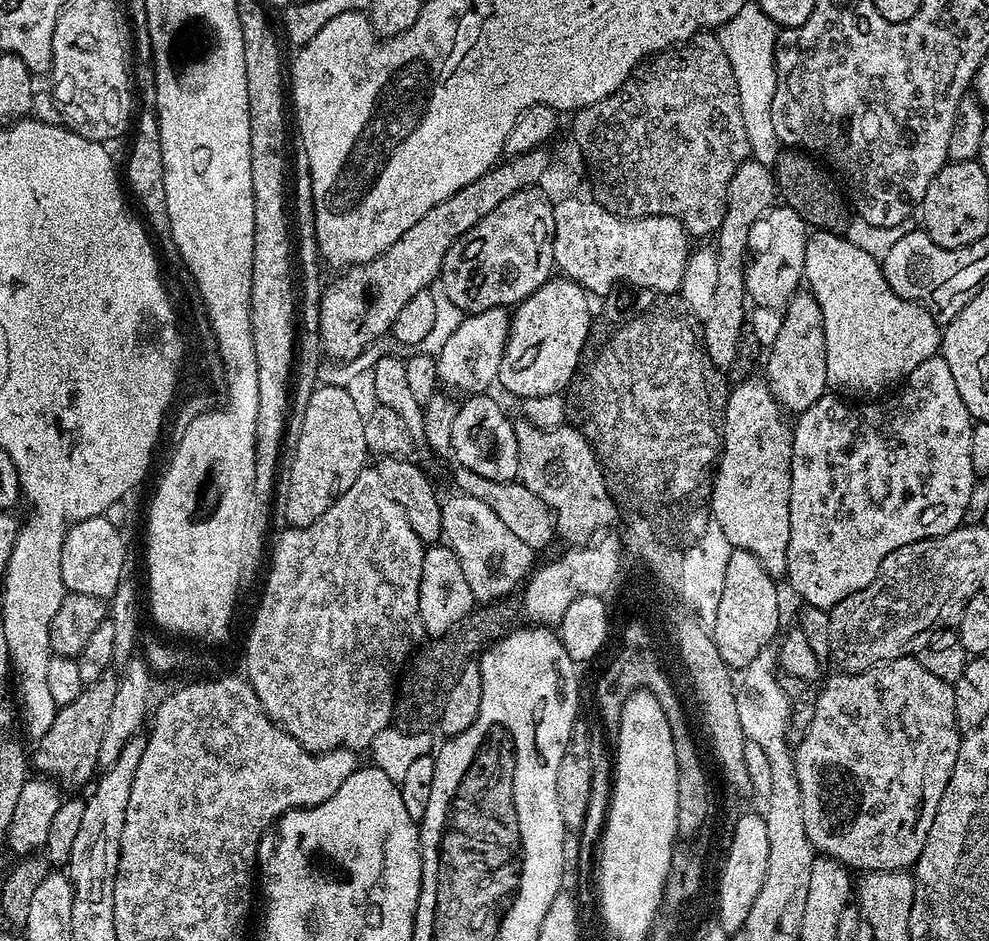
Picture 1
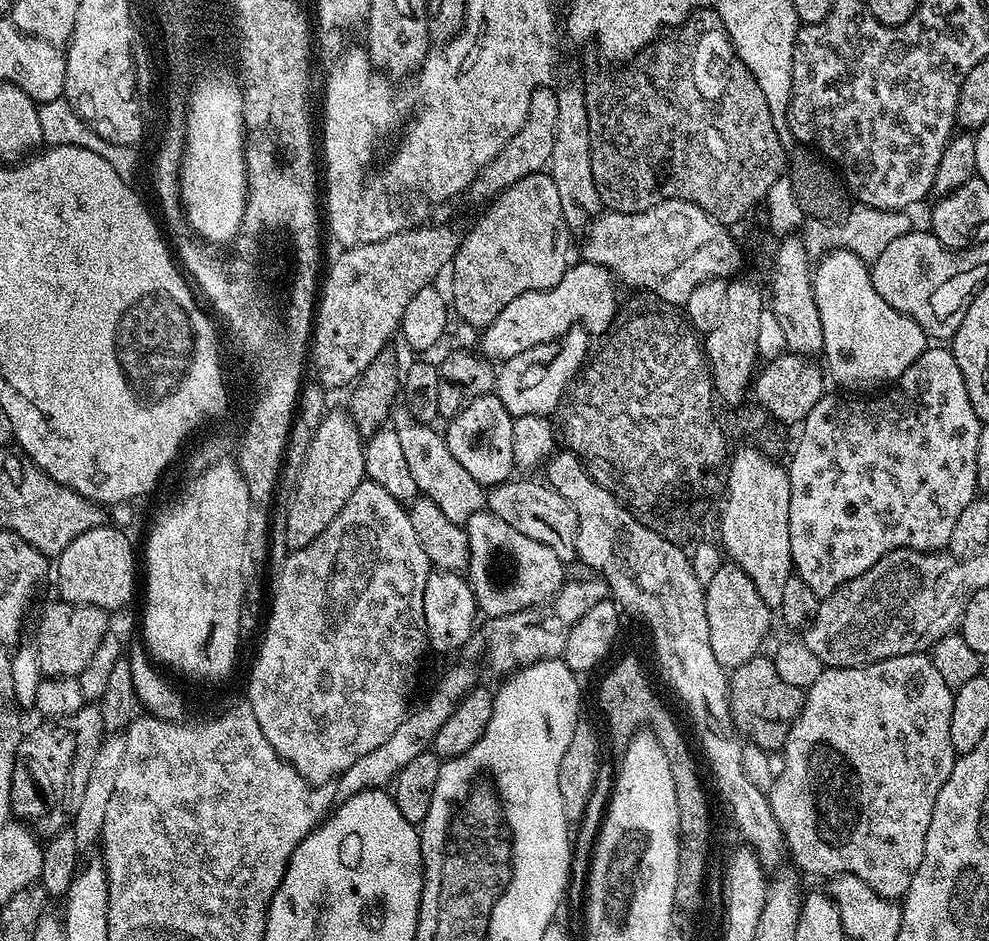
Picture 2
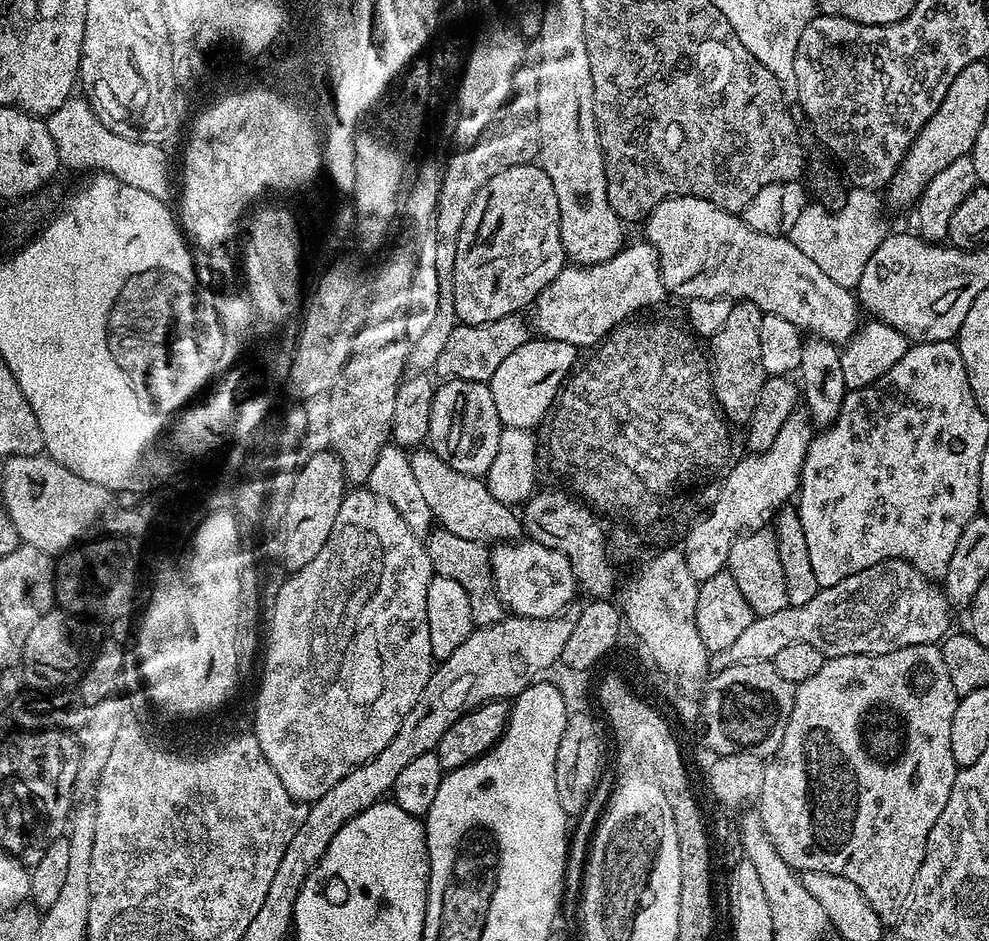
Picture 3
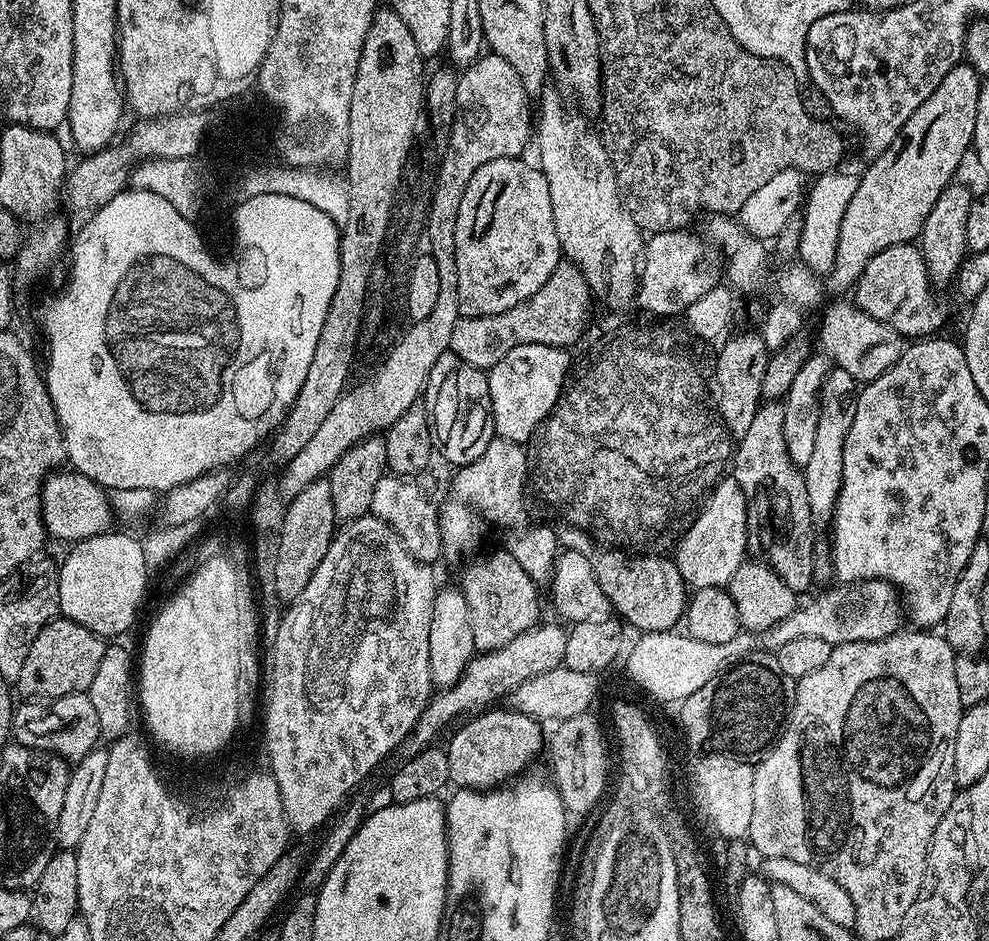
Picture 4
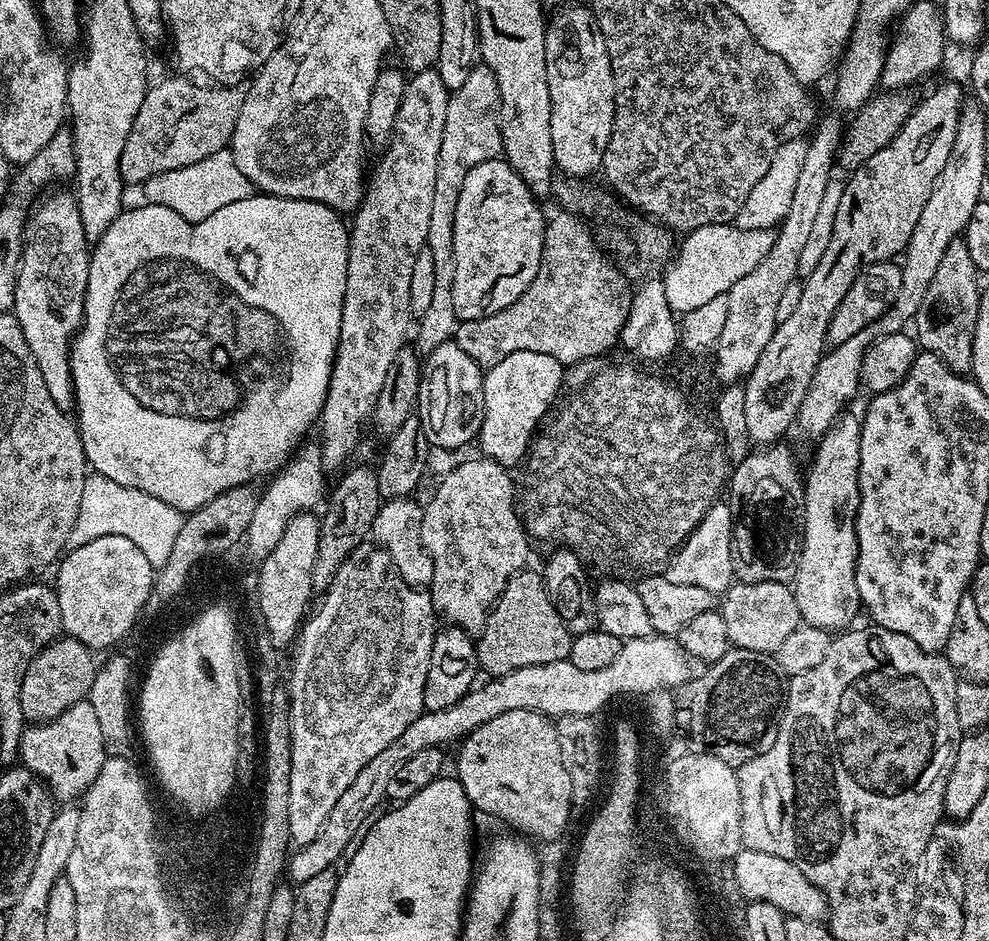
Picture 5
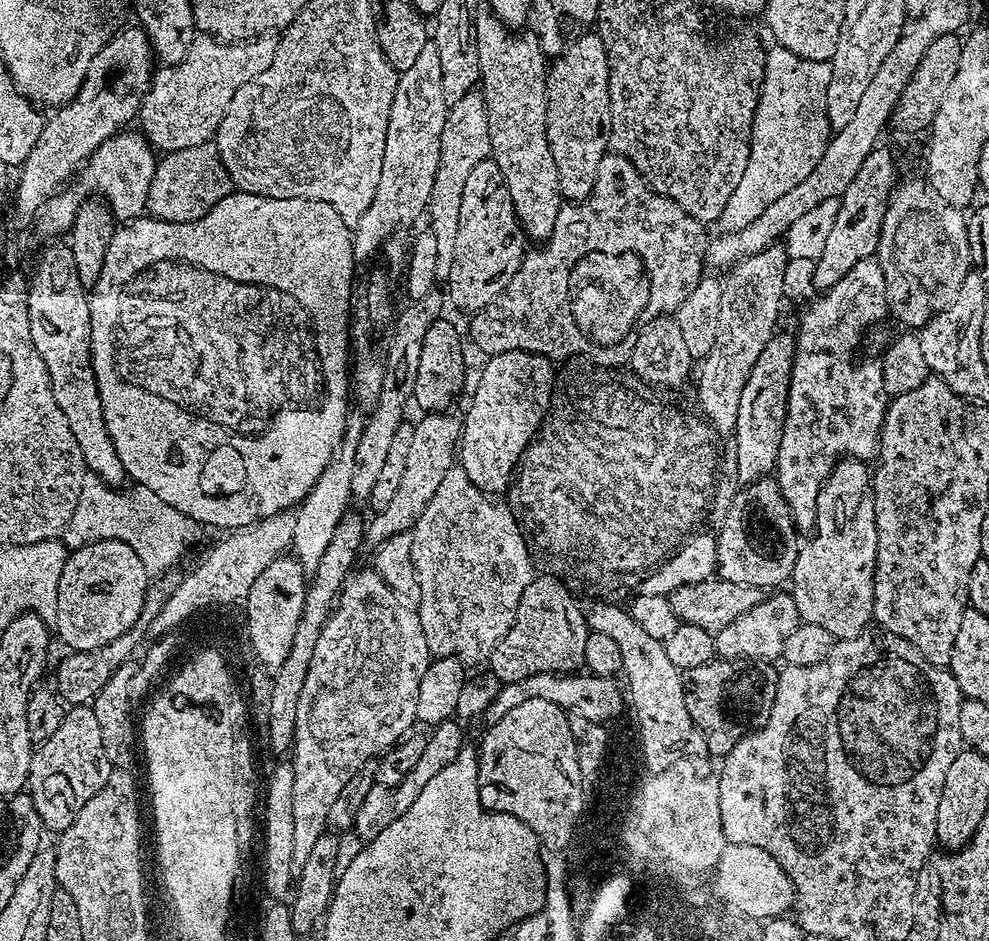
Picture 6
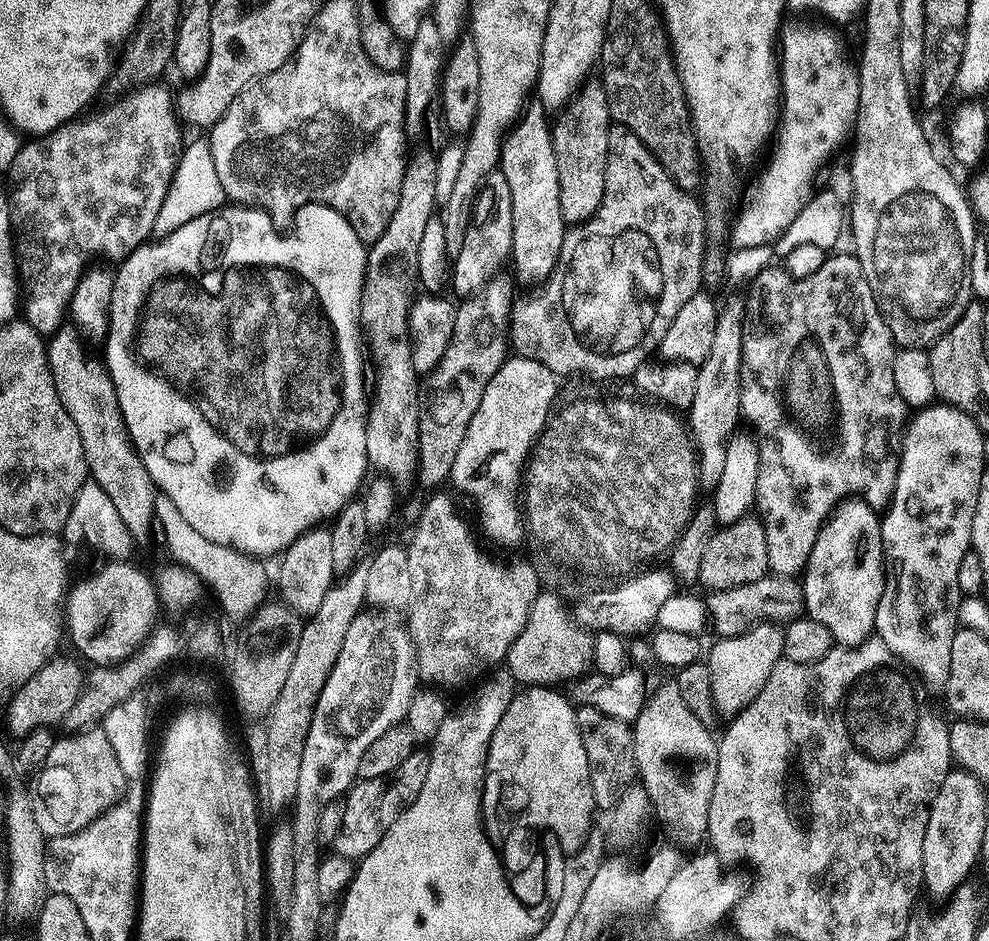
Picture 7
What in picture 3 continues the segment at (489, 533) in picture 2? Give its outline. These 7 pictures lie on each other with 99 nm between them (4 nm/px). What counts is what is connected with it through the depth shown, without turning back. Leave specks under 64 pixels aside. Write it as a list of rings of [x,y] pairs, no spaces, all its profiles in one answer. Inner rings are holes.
[[[521,538],[515,542],[497,543],[490,555],[494,591],[511,615],[549,620],[569,611],[568,603],[575,598],[576,588],[578,592],[578,581],[566,554],[537,544],[531,538]]]

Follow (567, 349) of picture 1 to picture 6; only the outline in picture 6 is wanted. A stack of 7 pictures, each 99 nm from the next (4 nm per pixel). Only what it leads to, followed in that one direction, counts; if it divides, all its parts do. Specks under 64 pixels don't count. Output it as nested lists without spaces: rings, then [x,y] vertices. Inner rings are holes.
[[[507,352],[506,354],[498,354],[497,356],[489,356],[483,362],[484,369],[480,372],[480,381],[476,384],[476,393],[472,396],[472,401],[468,404],[468,413],[463,413],[462,427],[460,429],[460,442],[458,445],[458,464],[459,467],[466,470],[466,478],[470,478],[470,482],[474,482],[474,486],[478,486],[482,491],[489,494],[500,494],[496,492],[504,492],[508,488],[508,483],[513,483],[514,473],[517,471],[520,458],[524,455],[524,451],[527,450],[528,444],[532,441],[533,436],[536,435],[536,431],[540,429],[538,426],[540,412],[543,412],[544,401],[549,401],[548,393],[550,387],[548,384],[551,382],[551,378],[548,374],[548,364],[545,364],[546,358],[543,356],[535,356],[529,352]]]

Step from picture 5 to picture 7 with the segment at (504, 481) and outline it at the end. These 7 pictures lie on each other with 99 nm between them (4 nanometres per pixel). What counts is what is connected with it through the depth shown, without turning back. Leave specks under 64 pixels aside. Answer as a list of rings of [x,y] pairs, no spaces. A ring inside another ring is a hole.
[[[444,490],[433,491],[429,496],[432,497],[425,502],[424,509],[416,520],[412,541],[407,541],[406,544],[410,579],[414,581],[414,594],[406,623],[416,647],[419,679],[425,685],[449,690],[448,688],[460,688],[471,680],[479,681],[485,674],[505,663],[514,638],[518,638],[518,634],[522,634],[522,626],[526,626],[530,606],[542,591],[542,584],[530,561],[495,560],[494,557],[487,556],[480,549],[471,526],[460,517],[455,502]]]

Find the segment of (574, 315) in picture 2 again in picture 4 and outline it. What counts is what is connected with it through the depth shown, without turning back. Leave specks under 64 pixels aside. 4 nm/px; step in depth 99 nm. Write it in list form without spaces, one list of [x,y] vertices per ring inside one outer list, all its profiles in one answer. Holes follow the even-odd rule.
[[[654,232],[647,237],[636,290],[638,302],[647,304],[658,312],[686,310],[694,302],[698,302],[702,294],[717,287],[716,260],[708,253],[709,245],[691,232]]]

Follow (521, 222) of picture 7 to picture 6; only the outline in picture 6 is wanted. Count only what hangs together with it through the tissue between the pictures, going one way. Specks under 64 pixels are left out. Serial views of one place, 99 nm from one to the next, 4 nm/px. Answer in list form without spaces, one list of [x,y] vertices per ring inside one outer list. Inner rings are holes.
[[[481,6],[476,10],[476,41],[480,63],[480,83],[486,102],[486,118],[490,126],[491,160],[502,170],[510,202],[514,202],[516,216],[529,241],[543,242],[554,234],[554,222],[558,222],[558,210],[562,203],[558,186],[558,166],[554,166],[554,154],[550,154],[547,142],[547,76],[546,57],[538,46],[536,33],[531,30],[513,30],[503,24],[491,8]]]

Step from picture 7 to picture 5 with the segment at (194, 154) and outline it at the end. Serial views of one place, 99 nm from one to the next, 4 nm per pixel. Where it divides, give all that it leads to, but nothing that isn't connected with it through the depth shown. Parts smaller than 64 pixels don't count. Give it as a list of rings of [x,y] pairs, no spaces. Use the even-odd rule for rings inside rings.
[[[225,150],[210,154],[200,162],[154,174],[144,181],[142,191],[147,203],[166,206],[174,210],[174,214],[182,214],[182,218],[195,222],[210,218],[214,210],[222,210],[222,206],[230,206],[230,202],[253,195],[254,189],[250,178],[238,170],[238,162],[234,162],[231,151]]]

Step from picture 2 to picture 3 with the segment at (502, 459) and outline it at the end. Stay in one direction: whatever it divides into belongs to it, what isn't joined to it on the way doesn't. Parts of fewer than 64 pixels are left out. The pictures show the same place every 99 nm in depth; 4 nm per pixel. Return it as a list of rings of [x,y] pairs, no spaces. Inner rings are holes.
[[[445,379],[434,394],[427,443],[454,470],[484,478],[498,454],[501,427],[498,406],[494,406],[494,394],[487,383]]]

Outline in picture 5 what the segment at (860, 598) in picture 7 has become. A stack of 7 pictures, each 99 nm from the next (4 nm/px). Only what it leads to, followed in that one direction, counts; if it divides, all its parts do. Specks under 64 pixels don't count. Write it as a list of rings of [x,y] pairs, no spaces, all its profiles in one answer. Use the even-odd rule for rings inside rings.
[[[849,410],[841,411],[829,428],[823,429],[820,445],[816,448],[816,453],[812,456],[812,465],[803,477],[804,481],[804,534],[800,541],[800,557],[796,567],[796,577],[790,582],[790,587],[794,598],[798,602],[798,610],[803,623],[829,630],[844,630],[853,623],[856,611],[861,611],[860,595],[858,594],[858,582],[856,581],[856,559],[858,558],[858,538],[856,537],[856,511],[860,505],[860,487],[858,486],[858,458],[860,457],[860,421],[861,417],[856,416]]]

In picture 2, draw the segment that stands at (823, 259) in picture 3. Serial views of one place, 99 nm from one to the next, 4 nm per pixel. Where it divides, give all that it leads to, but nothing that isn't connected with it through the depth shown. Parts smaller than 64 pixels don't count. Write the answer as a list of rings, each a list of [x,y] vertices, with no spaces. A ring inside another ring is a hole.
[[[858,202],[851,205],[846,219],[840,223],[807,219],[801,227],[800,237],[811,259],[818,260],[825,253],[840,248],[863,258],[865,262],[871,262],[876,260],[878,255],[890,246],[890,242],[894,242],[895,238],[913,231],[914,224],[908,215],[910,214],[907,211],[880,211]]]

